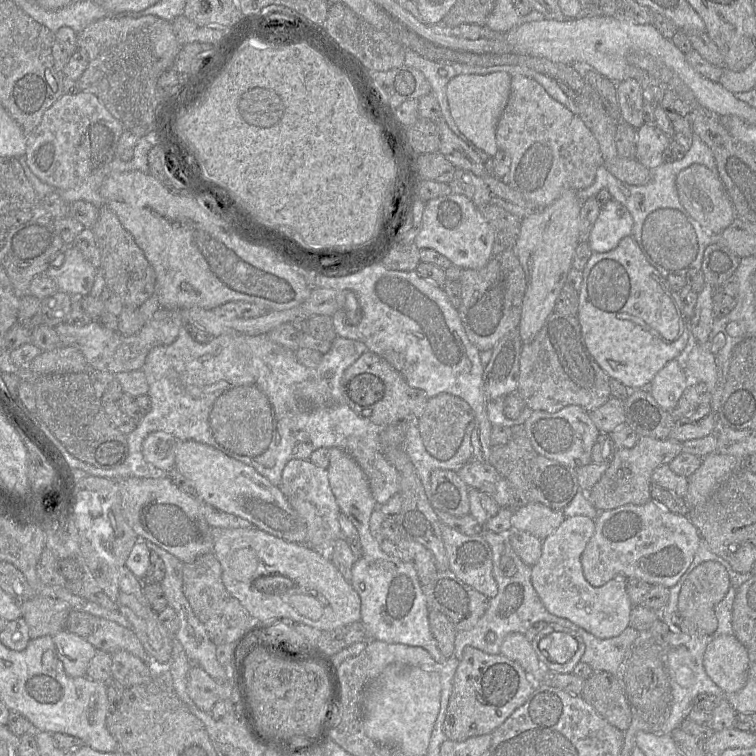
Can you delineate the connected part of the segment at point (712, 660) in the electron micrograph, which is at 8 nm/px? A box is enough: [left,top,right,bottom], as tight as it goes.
[703,634,748,693]

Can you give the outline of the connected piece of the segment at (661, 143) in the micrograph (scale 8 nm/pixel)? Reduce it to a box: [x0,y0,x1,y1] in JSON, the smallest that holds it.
[635,123,671,169]

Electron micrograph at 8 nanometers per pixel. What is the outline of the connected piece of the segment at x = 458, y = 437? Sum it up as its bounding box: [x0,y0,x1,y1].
[416,393,474,461]

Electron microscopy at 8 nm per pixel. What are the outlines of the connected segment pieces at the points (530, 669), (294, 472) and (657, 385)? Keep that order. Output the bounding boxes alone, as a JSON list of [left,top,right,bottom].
[[500,633,543,676],[279,459,342,556],[639,359,689,411]]

